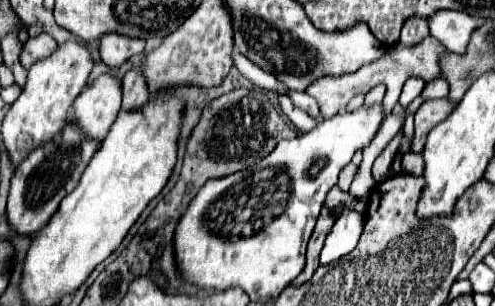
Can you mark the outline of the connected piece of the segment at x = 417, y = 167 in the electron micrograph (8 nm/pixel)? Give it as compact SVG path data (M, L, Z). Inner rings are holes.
M406 153L402 157L402 171L408 173L408 175L414 175L414 177L420 177L422 171L424 171L424 157Z

